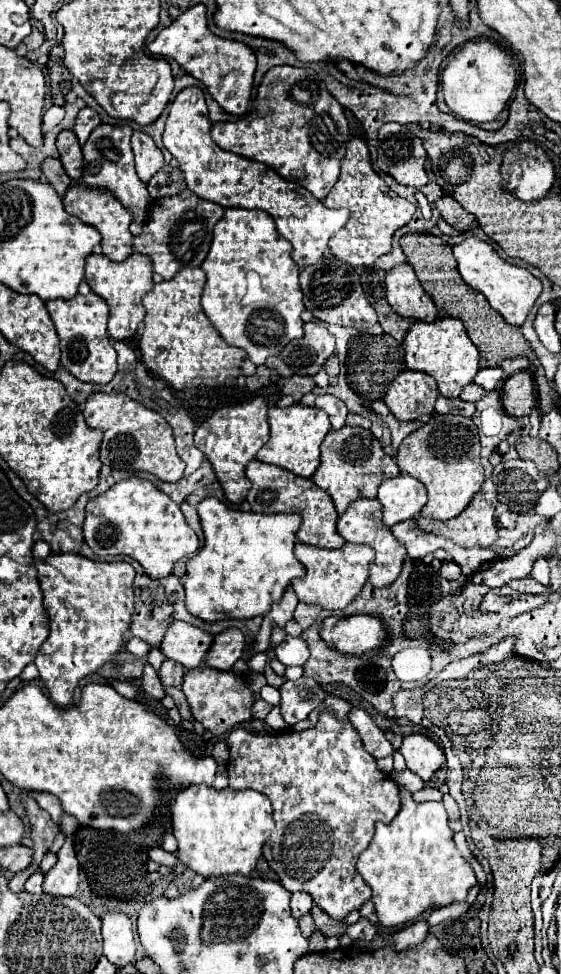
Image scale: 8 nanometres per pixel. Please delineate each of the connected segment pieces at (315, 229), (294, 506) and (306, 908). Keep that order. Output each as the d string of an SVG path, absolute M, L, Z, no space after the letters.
M184 88L170 104L164 130L164 146L170 150L180 170L184 172L186 186L196 196L216 202L224 208L248 208L268 212L278 224L276 230L292 244L292 260L298 264L298 268L320 262L324 250L328 248L328 240L348 222L350 212L344 208L326 208L300 184L288 182L266 164L222 150L210 138L210 128L212 122L208 118L208 106L202 88Z
M254 460L252 464L246 466L246 476L252 482L252 488L246 496L246 500L252 506L252 512L258 512L258 514L296 512L302 516L302 524L296 534L302 544L312 544L318 548L342 548L346 544L344 538L336 532L338 512L334 508L332 498L328 496L328 492L318 488L310 478L300 478L284 468L262 464L260 460Z
M296 892L296 894L292 894L290 906L292 906L292 916L298 920L298 918L302 918L304 914L310 912L310 908L314 906L314 902L312 902L310 894L306 894L306 892Z

